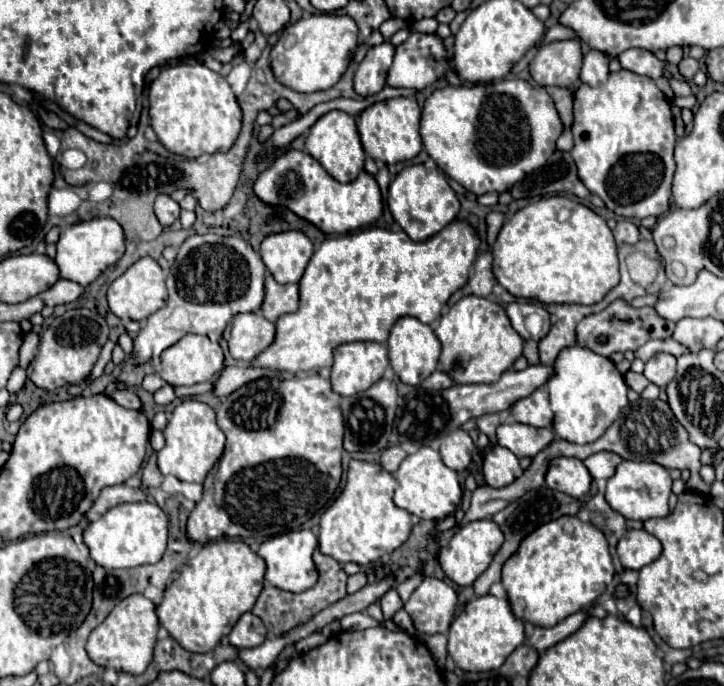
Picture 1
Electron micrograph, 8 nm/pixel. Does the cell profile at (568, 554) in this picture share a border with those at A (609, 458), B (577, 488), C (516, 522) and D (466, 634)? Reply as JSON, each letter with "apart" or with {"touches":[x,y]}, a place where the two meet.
{"A":"apart","B":"apart","C":{"touches":[527,535]},"D":{"touches":[513,611]}}

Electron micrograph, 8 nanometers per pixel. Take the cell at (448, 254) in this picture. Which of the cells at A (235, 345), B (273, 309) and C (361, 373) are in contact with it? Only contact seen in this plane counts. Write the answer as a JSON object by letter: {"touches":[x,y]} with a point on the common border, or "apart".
{"A":{"touches":[270,345]},"B":{"touches":[298,305]},"C":{"touches":[352,341]}}

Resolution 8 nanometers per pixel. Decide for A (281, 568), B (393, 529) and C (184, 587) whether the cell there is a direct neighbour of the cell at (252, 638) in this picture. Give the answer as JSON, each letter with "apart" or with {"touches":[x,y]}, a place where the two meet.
{"A":"apart","B":"apart","C":{"touches":[235,623]}}

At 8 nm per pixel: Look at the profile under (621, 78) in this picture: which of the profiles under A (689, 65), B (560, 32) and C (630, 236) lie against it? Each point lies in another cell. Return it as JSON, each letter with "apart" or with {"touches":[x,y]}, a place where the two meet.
{"A":"apart","B":"apart","C":{"touches":[626,218]}}

